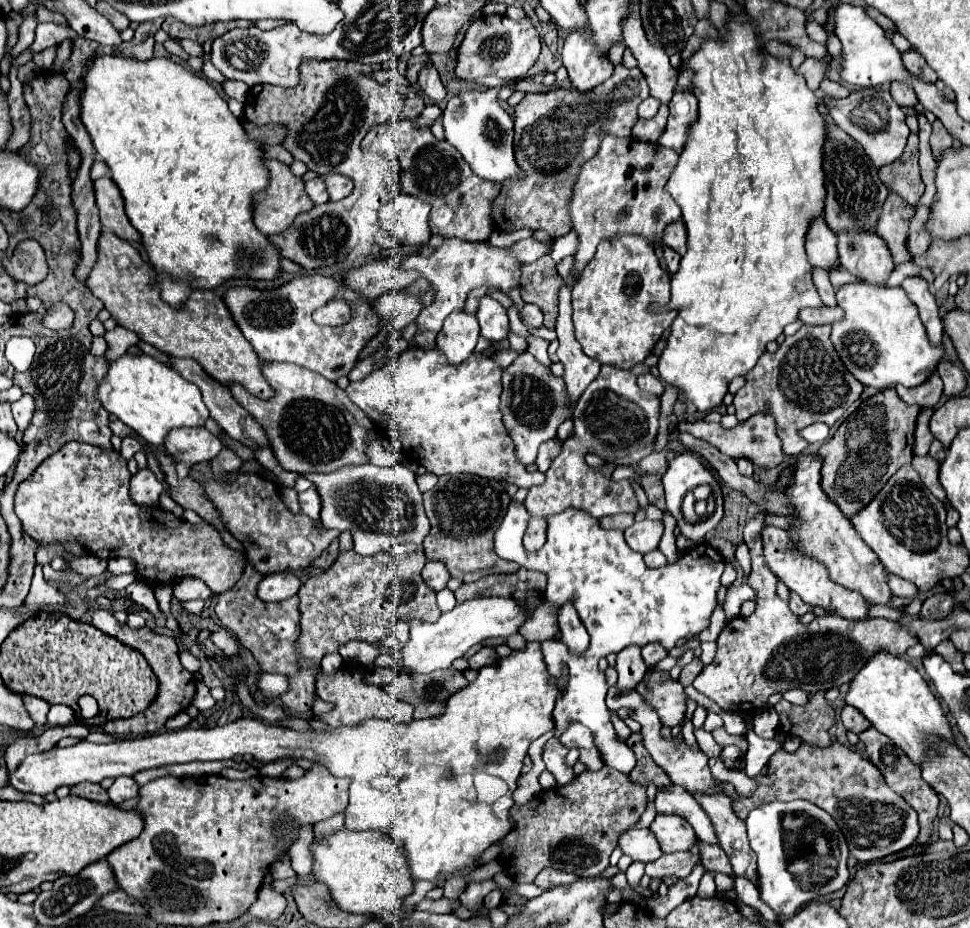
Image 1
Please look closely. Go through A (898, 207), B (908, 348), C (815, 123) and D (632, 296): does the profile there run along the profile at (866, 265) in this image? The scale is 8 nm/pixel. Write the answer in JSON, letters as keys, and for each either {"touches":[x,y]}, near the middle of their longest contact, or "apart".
{"A":{"touches":[886,246]},"B":{"touches":[874,283]},"C":"apart","D":"apart"}

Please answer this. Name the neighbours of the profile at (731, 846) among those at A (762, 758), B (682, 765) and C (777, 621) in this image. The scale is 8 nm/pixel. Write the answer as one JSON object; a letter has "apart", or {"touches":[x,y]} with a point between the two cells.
{"A":"apart","B":{"touches":[705,792]},"C":"apart"}

